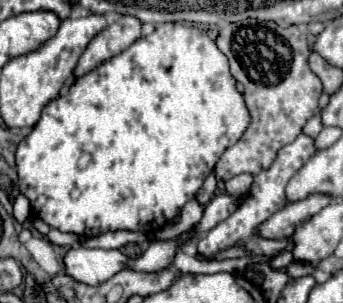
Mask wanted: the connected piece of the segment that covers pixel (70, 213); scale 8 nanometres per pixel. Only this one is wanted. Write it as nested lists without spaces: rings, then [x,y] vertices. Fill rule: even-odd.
[[[158,24],[150,36],[136,40],[128,50],[124,50],[118,56],[114,56],[112,60],[104,62],[90,74],[78,78],[64,96],[58,96],[42,110],[38,124],[20,142],[18,152],[16,152],[18,188],[30,200],[32,212],[38,218],[42,218],[50,228],[58,228],[62,232],[72,232],[76,236],[86,236],[86,238],[96,236],[94,232],[102,234],[102,232],[110,232],[110,230],[156,232],[168,220],[174,220],[176,216],[180,216],[180,210],[184,208],[184,204],[188,200],[192,200],[196,196],[204,178],[214,170],[214,164],[218,162],[222,152],[244,134],[244,128],[248,128],[248,120],[250,120],[250,116],[248,116],[242,94],[236,90],[236,80],[232,78],[230,68],[228,68],[228,58],[216,48],[214,40],[210,40],[202,28],[184,26],[184,24]],[[82,156],[88,158],[86,166],[80,166]]]

